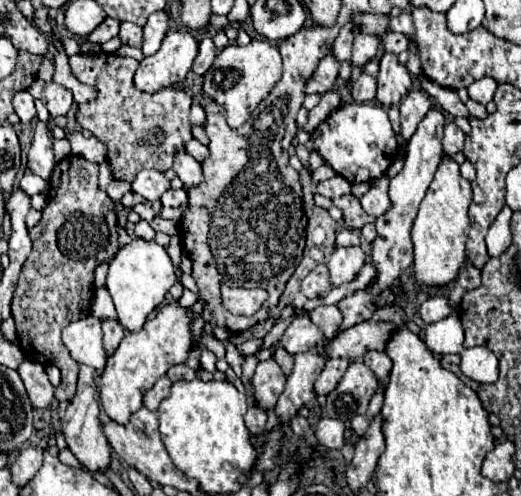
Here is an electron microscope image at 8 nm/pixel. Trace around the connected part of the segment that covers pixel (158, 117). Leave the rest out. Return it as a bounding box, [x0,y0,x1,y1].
[70,54,192,182]

